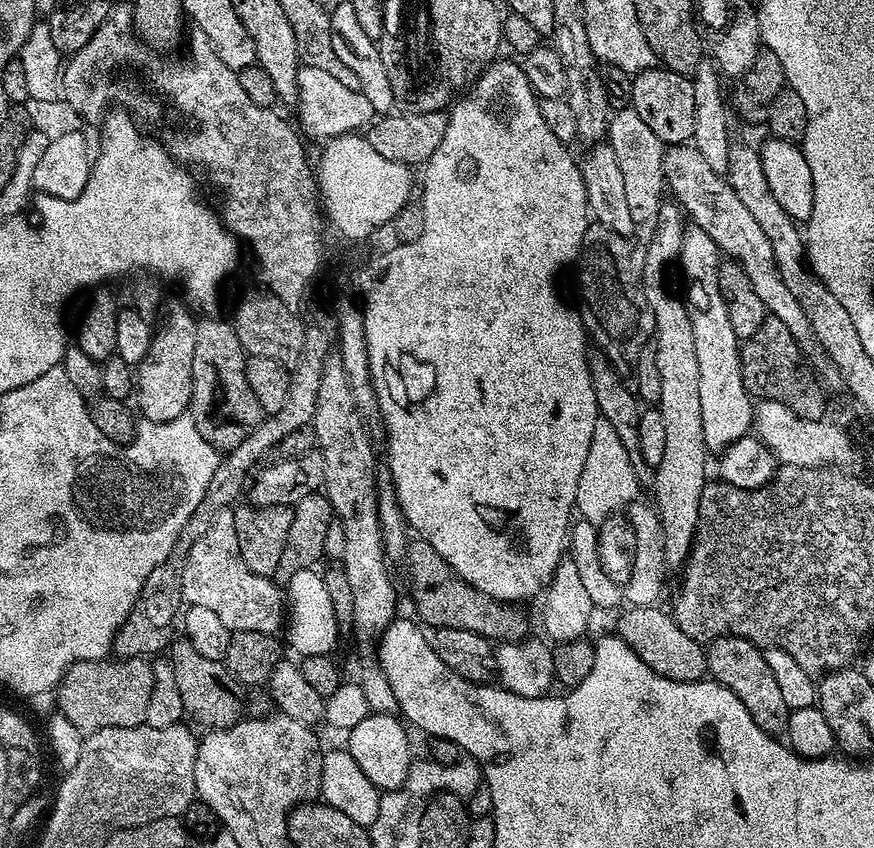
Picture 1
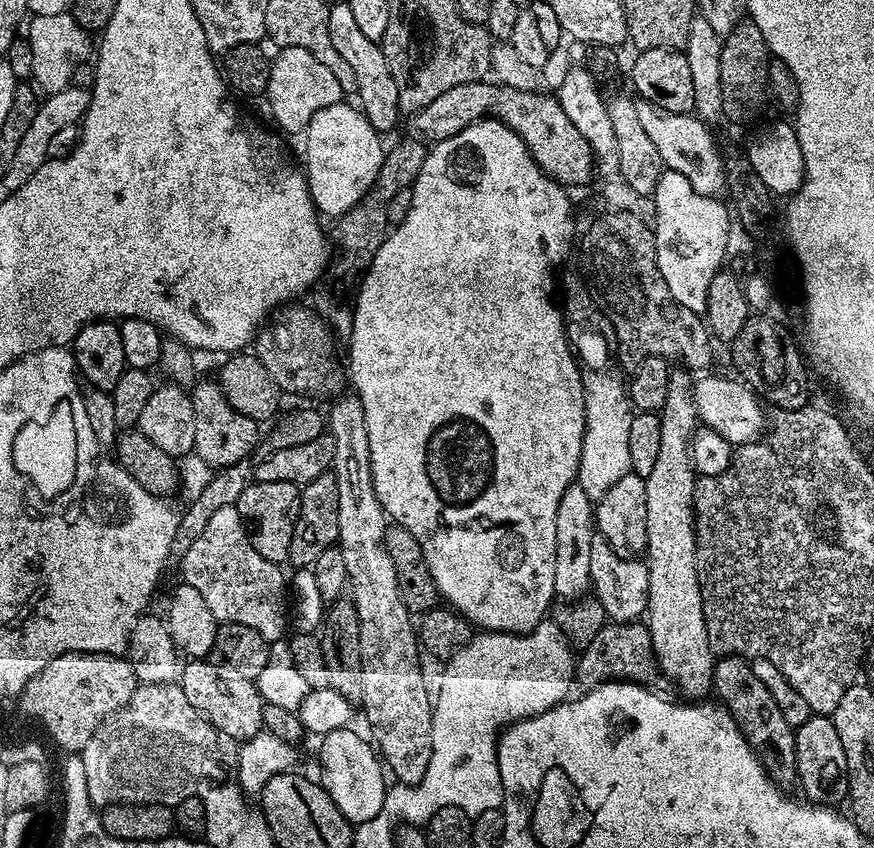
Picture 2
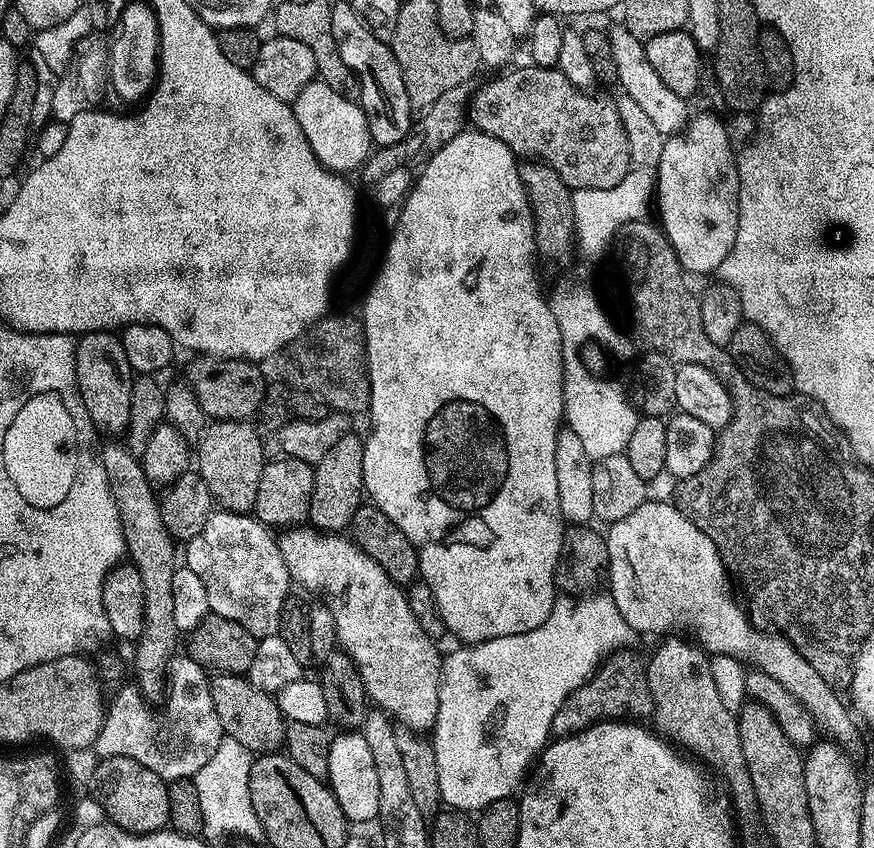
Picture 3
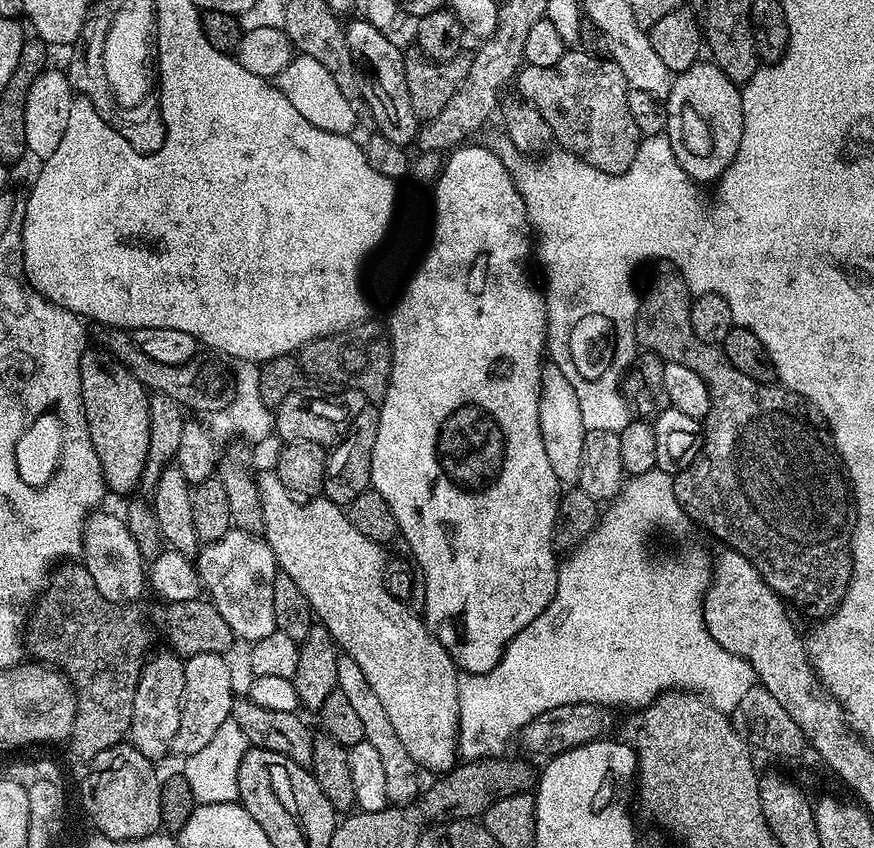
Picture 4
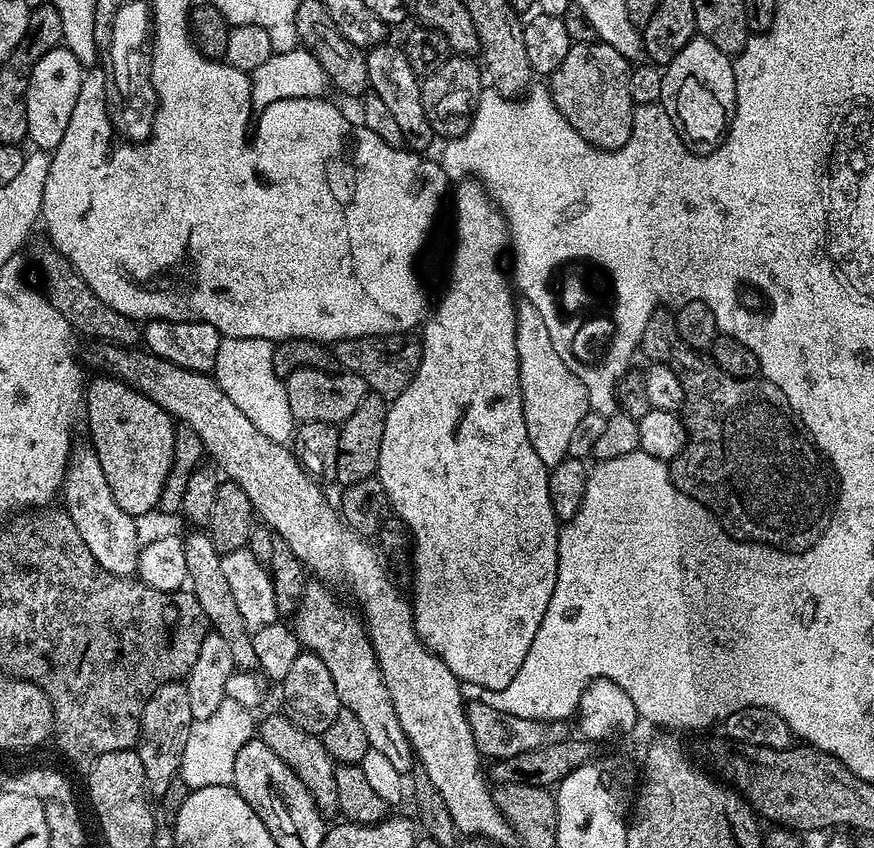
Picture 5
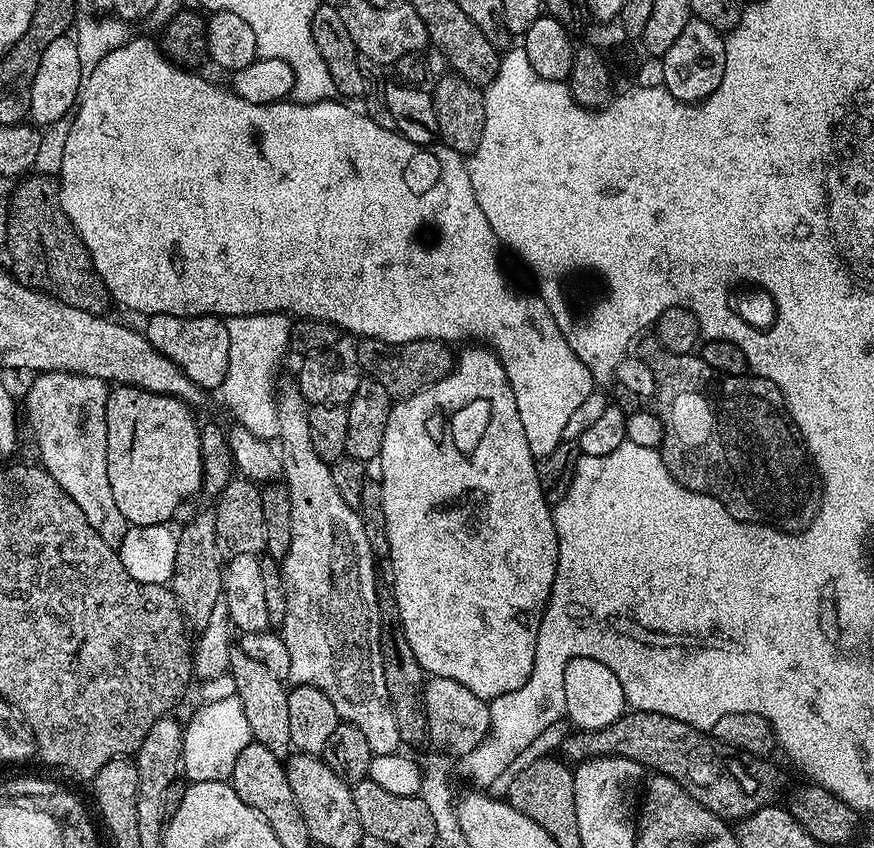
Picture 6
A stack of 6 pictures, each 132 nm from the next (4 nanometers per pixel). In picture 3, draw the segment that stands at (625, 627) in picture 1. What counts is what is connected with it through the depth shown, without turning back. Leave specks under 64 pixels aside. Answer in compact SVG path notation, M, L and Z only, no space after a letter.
M621 650L613 652L590 679L571 692L562 706L558 706L558 714L552 719L552 736L573 736L603 720L648 722L653 719L655 711L645 661L639 660L632 650Z

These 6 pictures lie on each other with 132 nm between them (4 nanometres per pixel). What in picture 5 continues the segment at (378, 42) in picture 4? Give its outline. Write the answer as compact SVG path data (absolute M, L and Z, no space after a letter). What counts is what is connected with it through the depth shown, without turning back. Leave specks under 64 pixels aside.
M385 42L367 49L366 74L369 89L386 102L387 109L391 111L391 117L398 122L405 145L412 150L425 150L424 148L430 147L432 140L434 141L434 133L426 118L426 110L422 110L421 77L416 75L410 62L406 62L403 47L399 43Z

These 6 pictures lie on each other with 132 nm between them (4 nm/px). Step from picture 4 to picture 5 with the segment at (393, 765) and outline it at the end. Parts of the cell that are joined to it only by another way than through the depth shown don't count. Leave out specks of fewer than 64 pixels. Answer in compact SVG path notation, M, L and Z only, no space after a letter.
M305 583L304 593L294 608L296 637L307 651L318 654L318 658L326 662L330 678L334 678L334 690L338 690L341 705L348 708L350 714L354 714L354 718L358 718L366 730L369 749L378 754L386 754L394 770L401 774L411 773L414 753L398 722L398 714L394 714L394 706L384 685L365 621L351 607L348 609L338 597L332 596L332 592L333 589L323 583Z

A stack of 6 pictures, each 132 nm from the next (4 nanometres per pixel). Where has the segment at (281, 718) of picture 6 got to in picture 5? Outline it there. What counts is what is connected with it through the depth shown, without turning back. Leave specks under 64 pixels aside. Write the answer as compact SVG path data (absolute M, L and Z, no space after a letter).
M192 530L189 536L183 537L183 541L186 550L187 583L190 585L190 591L194 594L194 598L198 598L198 603L206 613L209 625L218 634L222 634L223 640L230 649L230 654L234 654L237 669L255 669L257 665L254 658L252 632L246 626L242 613L239 612L238 605L236 605L234 593L230 591L230 586L226 582L220 561L222 553L216 549L214 542L204 530Z

